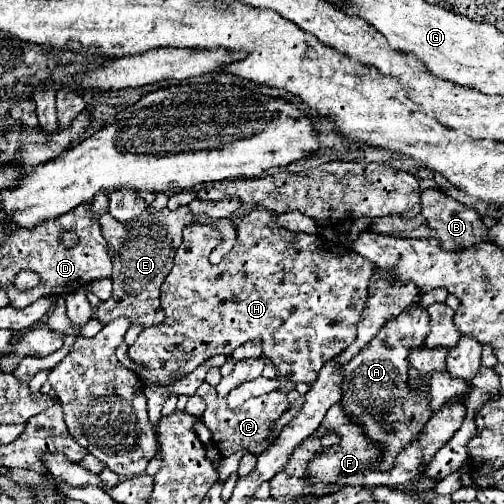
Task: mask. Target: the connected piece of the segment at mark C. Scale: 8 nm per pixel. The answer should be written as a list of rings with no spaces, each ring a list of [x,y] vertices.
[[[271,392],[271,394],[257,396],[257,398],[249,398],[237,408],[229,408],[229,404],[223,398],[217,398],[215,394],[213,398],[205,400],[205,404],[207,408],[201,418],[207,424],[207,428],[213,432],[213,442],[217,444],[223,456],[229,456],[241,448],[249,450],[255,456],[265,452],[267,442],[271,440],[271,424],[275,424],[291,406],[289,398],[283,392]]]

